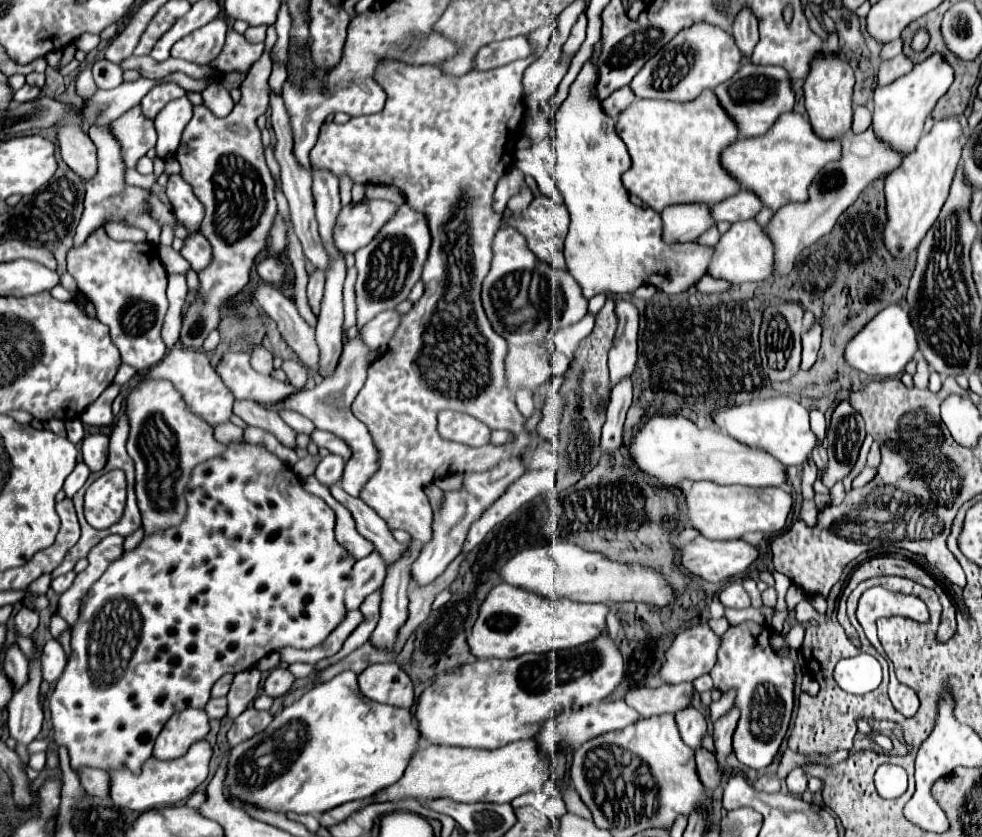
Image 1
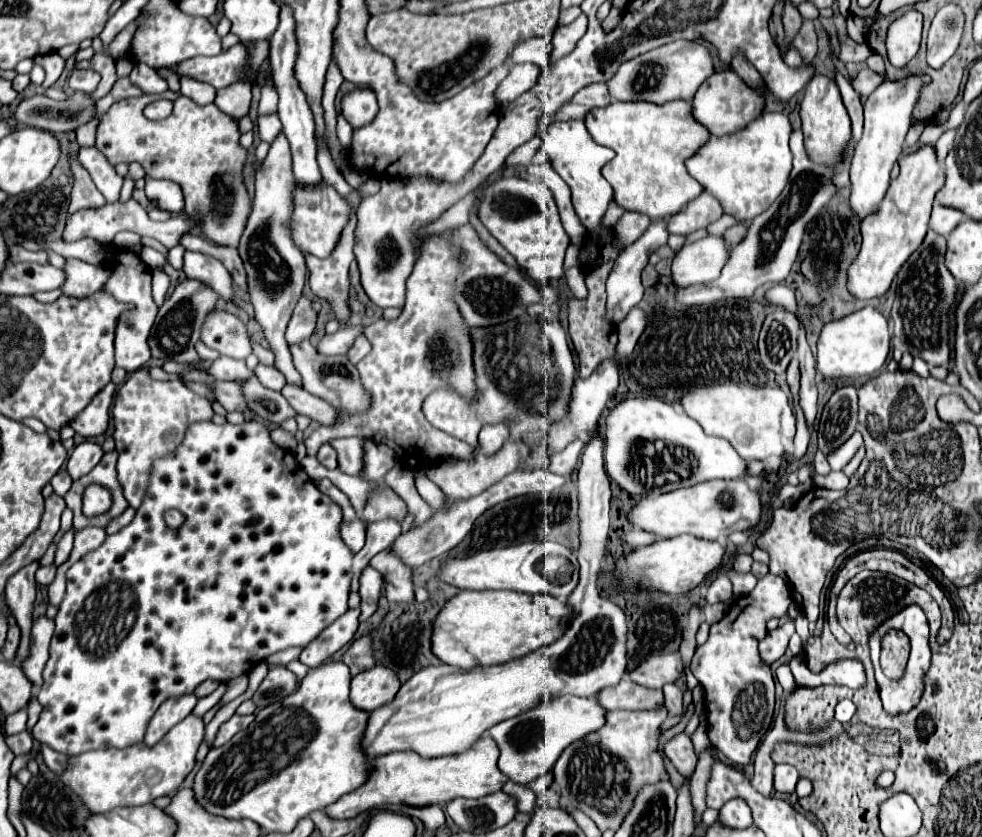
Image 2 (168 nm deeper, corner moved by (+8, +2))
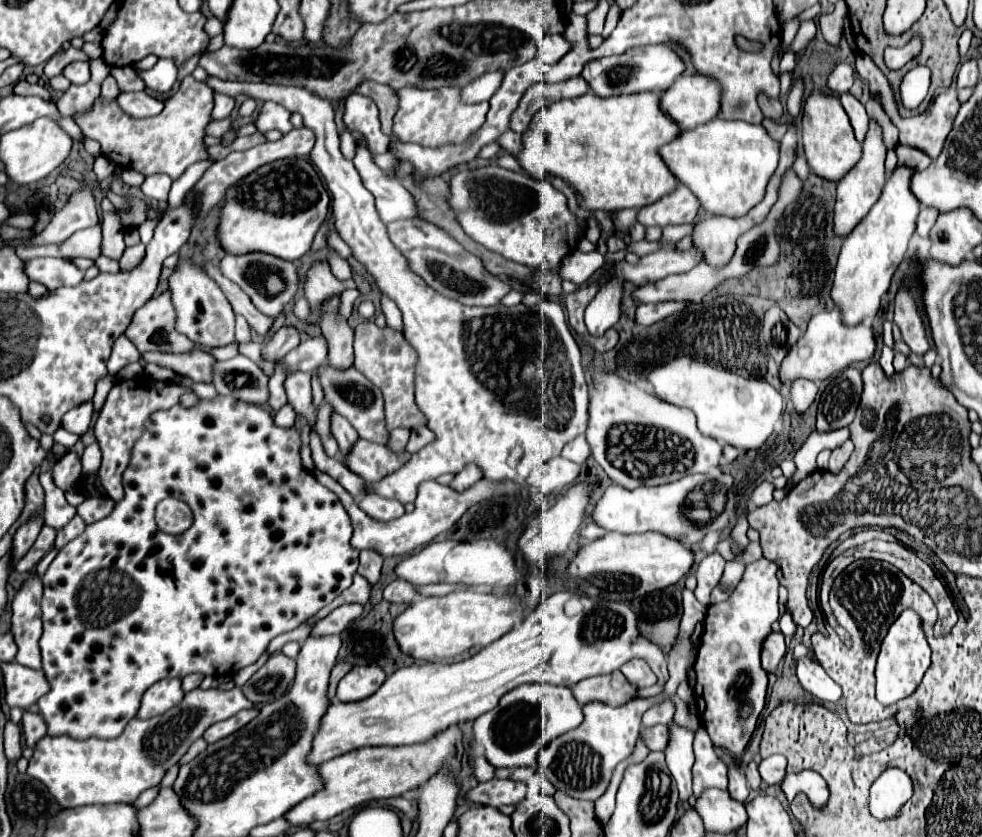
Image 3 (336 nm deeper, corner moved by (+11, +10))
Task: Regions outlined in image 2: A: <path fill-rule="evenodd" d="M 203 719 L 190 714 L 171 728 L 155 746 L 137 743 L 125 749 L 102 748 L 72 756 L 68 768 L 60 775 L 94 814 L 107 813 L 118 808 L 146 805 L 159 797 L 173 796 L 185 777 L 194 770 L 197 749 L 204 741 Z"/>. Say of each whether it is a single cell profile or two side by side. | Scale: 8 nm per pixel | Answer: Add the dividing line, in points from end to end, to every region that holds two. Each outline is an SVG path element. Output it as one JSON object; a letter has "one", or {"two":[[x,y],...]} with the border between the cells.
{"A":"one"}

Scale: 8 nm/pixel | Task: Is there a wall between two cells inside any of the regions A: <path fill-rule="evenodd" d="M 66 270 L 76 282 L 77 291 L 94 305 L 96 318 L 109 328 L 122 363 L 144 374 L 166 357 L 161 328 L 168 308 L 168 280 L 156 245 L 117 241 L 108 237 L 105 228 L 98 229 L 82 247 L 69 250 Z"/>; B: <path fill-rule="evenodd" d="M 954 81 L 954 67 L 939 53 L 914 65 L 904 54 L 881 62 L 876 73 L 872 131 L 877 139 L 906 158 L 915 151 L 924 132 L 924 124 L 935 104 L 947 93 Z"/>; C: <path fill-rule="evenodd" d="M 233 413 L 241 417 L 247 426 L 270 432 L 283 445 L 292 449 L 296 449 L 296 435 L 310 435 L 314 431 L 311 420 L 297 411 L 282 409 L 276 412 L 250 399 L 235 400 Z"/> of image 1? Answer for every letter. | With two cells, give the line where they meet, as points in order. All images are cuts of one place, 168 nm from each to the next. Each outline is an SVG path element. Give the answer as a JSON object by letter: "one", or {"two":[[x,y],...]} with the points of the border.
{"A":"one","B":{"two":[[914,66],[888,84],[876,86]]},"C":{"two":[[278,412],[280,417],[297,434]]}}

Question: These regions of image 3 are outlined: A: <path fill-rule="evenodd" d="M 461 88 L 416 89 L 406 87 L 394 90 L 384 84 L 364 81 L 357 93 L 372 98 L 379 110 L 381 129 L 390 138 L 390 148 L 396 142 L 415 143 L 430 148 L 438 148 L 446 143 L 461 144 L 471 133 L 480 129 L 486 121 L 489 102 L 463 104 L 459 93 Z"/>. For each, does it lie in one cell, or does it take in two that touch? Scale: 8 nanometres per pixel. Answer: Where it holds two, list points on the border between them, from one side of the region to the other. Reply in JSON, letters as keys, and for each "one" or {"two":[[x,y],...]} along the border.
{"A":{"two":[[397,90],[398,107],[392,118],[392,132],[399,141]]}}

